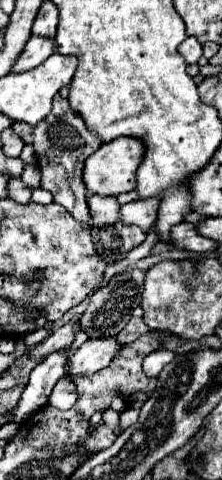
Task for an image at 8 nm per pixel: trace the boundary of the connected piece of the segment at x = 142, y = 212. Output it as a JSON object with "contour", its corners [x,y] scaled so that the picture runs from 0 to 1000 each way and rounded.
{"contour":[[[707,410],[626,415],[626,419],[599,419],[599,423],[545,427],[536,456],[554,456],[563,469],[617,469],[662,485],[680,477],[680,469],[698,465],[707,435],[716,435],[716,415]]]}

